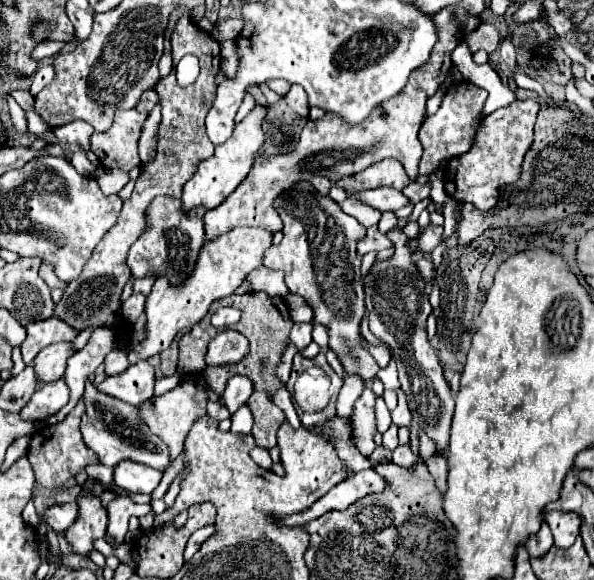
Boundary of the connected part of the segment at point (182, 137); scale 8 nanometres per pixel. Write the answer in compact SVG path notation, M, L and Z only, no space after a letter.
M182 17L180 23L176 25L174 33L172 33L172 59L174 59L174 67L176 63L188 55L188 53L194 53L198 59L200 59L200 77L196 79L196 83L192 83L190 87L180 87L176 83L176 71L172 69L170 75L162 77L158 83L156 83L156 91L160 95L160 101L162 101L162 119L160 119L160 125L158 125L158 147L156 147L156 157L152 161L148 161L146 165L140 167L140 175L136 179L136 187L134 187L134 193L128 201L124 201L124 207L122 207L122 213L118 217L118 223L104 235L104 239L96 245L92 257L88 259L82 275L74 281L70 281L70 285L66 287L66 293L64 293L64 299L56 305L56 317L64 319L66 323L70 323L72 327L76 329L86 329L86 327L112 327L112 329L118 329L118 331L124 331L124 323L122 323L122 317L120 317L120 293L124 289L124 285L130 281L130 267L126 265L126 253L130 249L130 245L146 231L146 209L150 205L150 201L158 195L170 195L170 197L176 197L180 199L182 197L182 187L184 183L190 179L192 171L194 171L194 161L200 161L200 159L207 159L214 153L214 145L212 141L206 137L206 125L204 125L204 119L206 119L206 113L210 111L212 107L212 101L216 97L216 75L220 71L220 45L218 41L214 41L206 31L202 31L190 17Z

